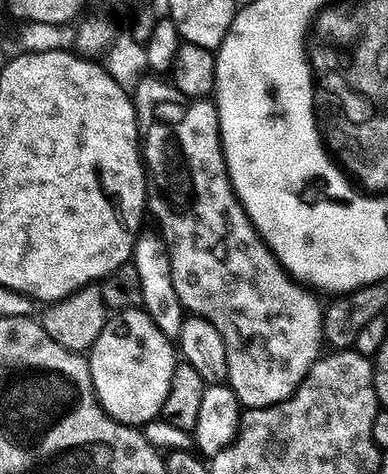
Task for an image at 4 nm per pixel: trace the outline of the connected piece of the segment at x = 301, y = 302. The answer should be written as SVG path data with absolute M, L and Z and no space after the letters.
M145 75L134 86L131 94L133 105L136 107L136 120L140 126L140 143L144 159L144 172L148 182L148 199L146 202L147 212L160 226L158 232L168 245L170 255L170 271L174 279L174 291L178 291L178 299L184 304L189 314L201 317L210 322L222 335L222 343L226 347L226 367L228 368L228 380L226 384L234 391L234 395L240 400L244 409L270 407L272 404L282 403L288 397L294 395L296 389L306 379L312 364L322 355L325 348L324 340L324 309L321 298L315 292L293 280L288 272L276 261L268 246L261 241L256 234L256 228L250 223L246 211L236 198L232 184L228 178L228 168L224 162L224 152L220 142L220 124L218 123L218 111L215 104L208 99L193 99L182 95L176 90L175 85L156 75Z

